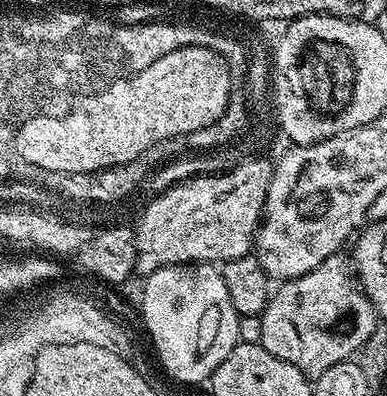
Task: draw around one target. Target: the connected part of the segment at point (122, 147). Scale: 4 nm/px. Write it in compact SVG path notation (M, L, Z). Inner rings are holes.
M177 51L177 55L169 55L169 59L161 59L161 63L153 67L143 69L142 75L137 75L137 79L129 79L129 83L116 83L111 85L110 91L105 91L98 99L88 99L81 107L77 107L74 115L68 117L55 117L51 121L34 121L26 123L25 129L19 129L19 154L20 159L25 163L37 165L39 169L51 169L52 171L70 171L71 174L87 173L88 171L103 170L105 167L117 166L120 163L129 163L139 153L151 149L164 139L173 139L177 135L190 135L223 117L223 113L228 107L229 94L232 89L232 78L229 76L229 67L221 67L221 59L217 55L209 55L209 51Z

